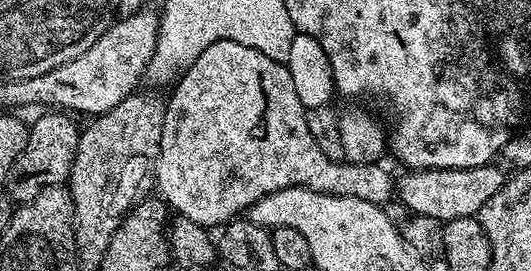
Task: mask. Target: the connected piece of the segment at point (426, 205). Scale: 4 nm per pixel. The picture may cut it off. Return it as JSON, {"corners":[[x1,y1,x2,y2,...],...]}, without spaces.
{"corners":[[487,164,484,166,477,166,476,168,460,168,457,170,456,168,440,168,439,170,406,170,403,173,403,178,400,177,396,182,396,198,399,198,400,201,403,202,404,205,410,209,409,213,411,215,423,214,424,216,428,216,429,218,435,218,436,221,441,222,443,224,447,222,451,222,452,220,458,220,460,218,473,218,478,213,478,209,482,207,485,202,490,200,492,196,496,194,496,192,500,192,500,188,505,184,507,180,507,175,505,173,502,174,502,170,498,167,498,164]]}

